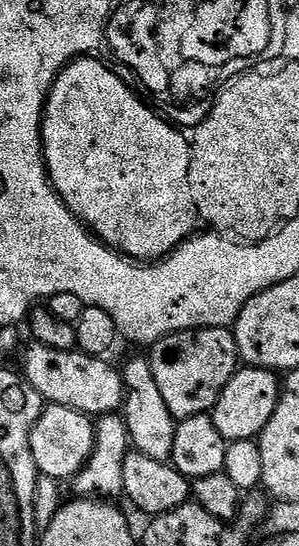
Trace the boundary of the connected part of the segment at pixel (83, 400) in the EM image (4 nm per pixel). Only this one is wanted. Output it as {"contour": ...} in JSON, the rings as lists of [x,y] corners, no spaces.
{"contour":[[[37,343],[23,348],[20,353],[22,366],[20,372],[26,381],[36,392],[42,396],[43,402],[75,409],[87,415],[105,415],[107,413],[118,413],[121,410],[126,389],[122,386],[122,375],[117,368],[109,365],[109,360],[100,357],[90,357],[81,351],[56,351],[52,347],[44,347]]]}

